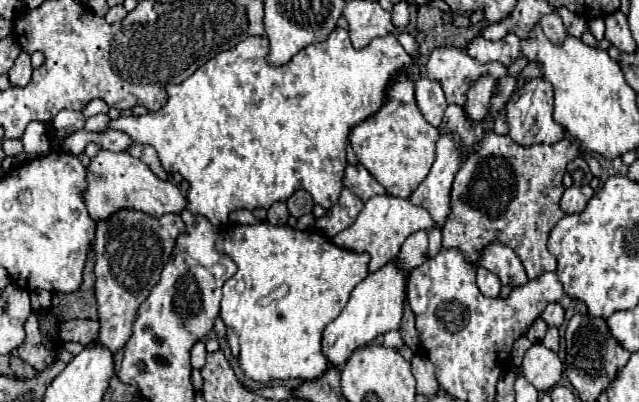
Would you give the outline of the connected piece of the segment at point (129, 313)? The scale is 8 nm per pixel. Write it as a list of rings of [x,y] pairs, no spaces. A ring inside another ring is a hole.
[[[119,211],[107,221],[97,223],[97,235],[93,245],[97,255],[95,295],[101,323],[97,343],[109,349],[113,355],[119,353],[131,337],[137,311],[159,281],[159,273],[165,261],[169,261],[175,239],[181,231],[185,231],[185,225],[179,215],[151,217],[141,211]]]

